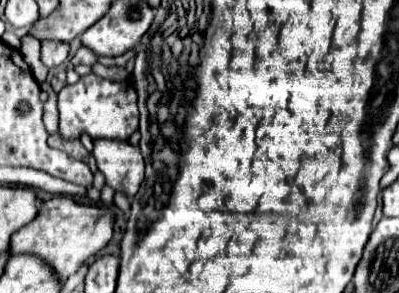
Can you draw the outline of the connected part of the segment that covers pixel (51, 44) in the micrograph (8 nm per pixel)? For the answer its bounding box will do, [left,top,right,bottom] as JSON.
[40,41,70,69]

